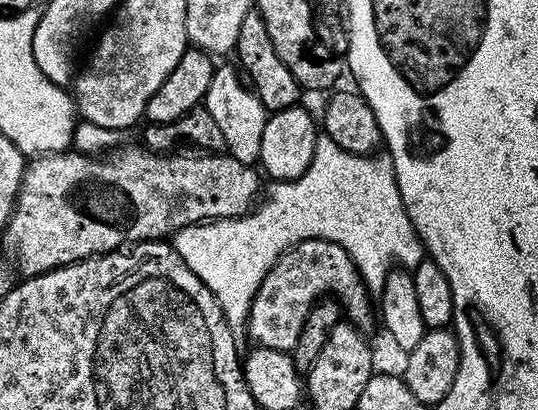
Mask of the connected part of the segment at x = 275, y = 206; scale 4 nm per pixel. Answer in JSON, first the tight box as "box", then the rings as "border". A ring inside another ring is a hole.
{"box":[174,135,425,331],"border":[[[320,135],[317,136],[313,158],[304,174],[291,181],[273,180],[269,185],[259,204],[242,216],[187,225],[174,234],[178,255],[182,255],[186,267],[190,267],[190,271],[194,271],[194,275],[198,275],[198,279],[202,279],[204,286],[212,292],[218,307],[222,307],[226,323],[234,331],[247,326],[254,295],[262,279],[266,279],[266,275],[276,266],[277,259],[305,238],[317,237],[341,245],[358,267],[364,284],[372,291],[384,288],[388,274],[393,269],[415,267],[425,260],[424,243],[406,215],[396,173],[392,169],[392,159],[387,155],[354,155],[350,151],[342,151],[334,139]]]}

